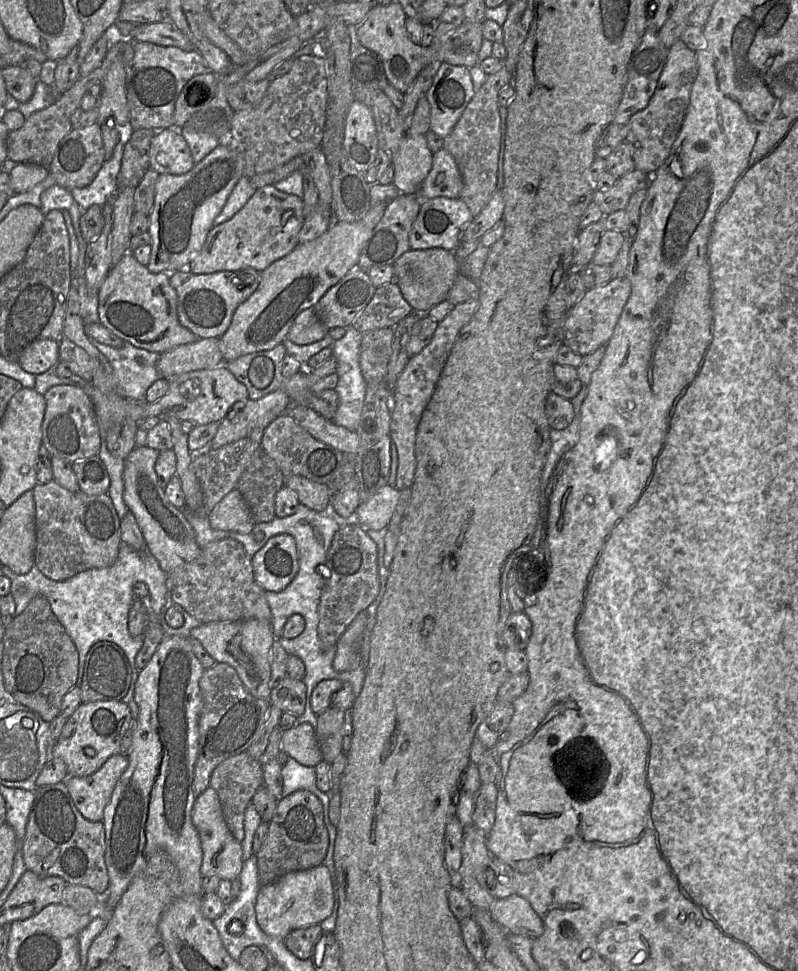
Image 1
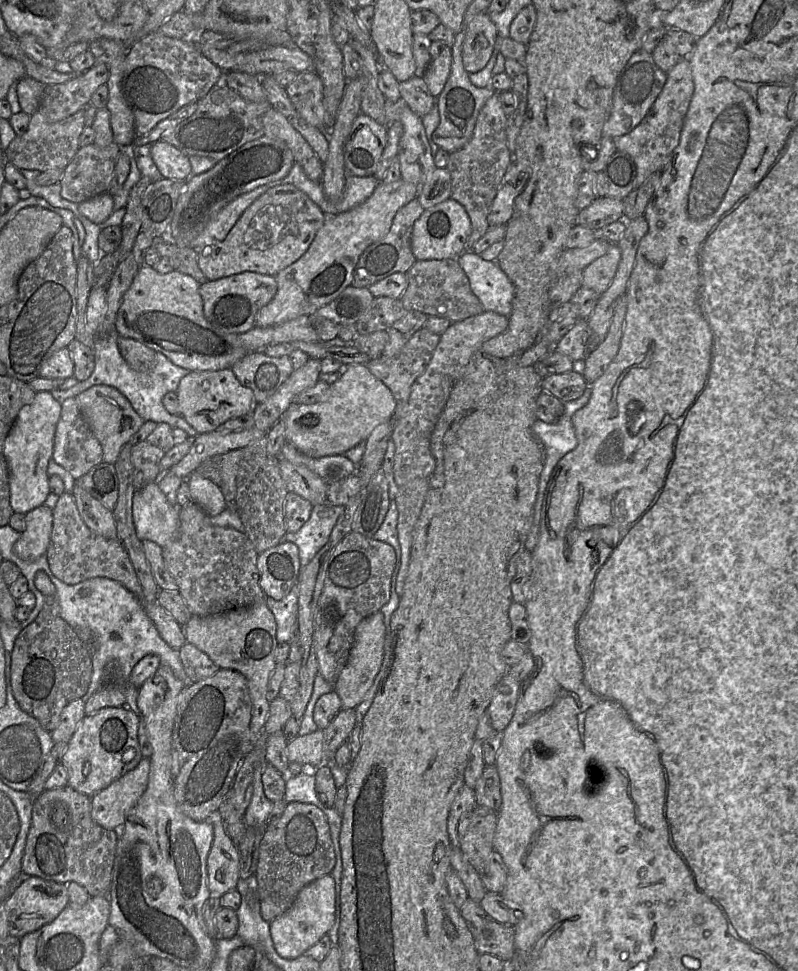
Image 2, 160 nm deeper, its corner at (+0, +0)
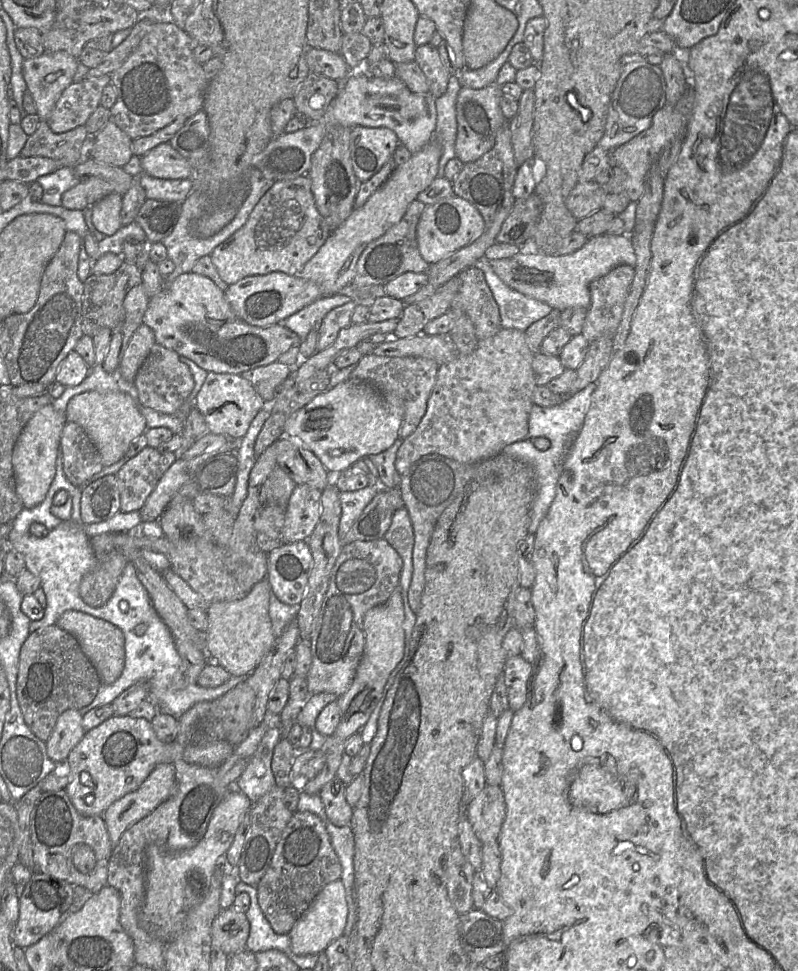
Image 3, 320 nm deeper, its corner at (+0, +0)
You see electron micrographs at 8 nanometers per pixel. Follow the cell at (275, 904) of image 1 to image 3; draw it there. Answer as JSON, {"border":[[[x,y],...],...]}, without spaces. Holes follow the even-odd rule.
{"border":[[[333,881],[316,896],[309,909],[289,933],[291,950],[296,955],[321,954],[336,939],[343,936],[348,916],[348,905],[343,882]]]}

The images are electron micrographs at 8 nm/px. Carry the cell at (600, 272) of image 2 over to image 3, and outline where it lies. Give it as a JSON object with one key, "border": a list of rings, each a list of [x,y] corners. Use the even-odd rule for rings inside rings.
{"border":[[[621,264],[589,284],[591,304],[581,334],[589,341],[610,335],[619,327],[635,270]]]}

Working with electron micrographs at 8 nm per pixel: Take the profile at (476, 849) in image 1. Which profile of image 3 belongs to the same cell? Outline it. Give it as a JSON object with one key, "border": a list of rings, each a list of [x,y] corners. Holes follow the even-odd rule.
{"border":[[[486,785],[484,789],[463,808],[467,819],[482,844],[498,841],[506,816],[504,793],[500,786]]]}

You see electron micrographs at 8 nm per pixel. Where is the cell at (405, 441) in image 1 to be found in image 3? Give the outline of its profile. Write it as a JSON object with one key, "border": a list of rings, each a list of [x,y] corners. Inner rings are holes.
{"border":[[[502,328],[494,336],[479,341],[477,348],[472,353],[467,355],[458,355],[458,357],[453,361],[439,365],[436,383],[428,399],[426,412],[416,430],[411,435],[403,439],[402,444],[397,451],[395,469],[399,475],[402,476],[408,473],[411,466],[425,455],[438,454],[464,464],[477,463],[502,453],[503,448],[509,444],[527,439],[528,417],[533,405],[533,392],[537,386],[532,369],[534,356],[535,353],[528,346],[524,331]]]}

